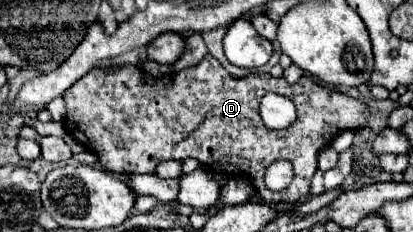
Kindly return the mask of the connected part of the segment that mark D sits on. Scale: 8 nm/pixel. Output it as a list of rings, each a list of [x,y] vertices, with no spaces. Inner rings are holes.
[[[210,54],[204,56],[204,60],[196,68],[188,68],[178,74],[166,74],[162,78],[148,78],[146,72],[142,72],[136,66],[120,66],[110,72],[94,68],[78,82],[74,82],[70,90],[64,92],[64,100],[66,100],[66,118],[64,118],[66,132],[72,138],[76,138],[86,150],[98,154],[100,164],[108,172],[152,173],[164,160],[196,158],[204,168],[208,168],[210,172],[218,172],[224,178],[230,176],[252,178],[258,194],[266,202],[298,202],[300,198],[306,198],[310,190],[310,180],[318,168],[320,150],[326,148],[338,132],[362,128],[362,124],[368,122],[368,114],[370,114],[364,102],[340,94],[330,86],[314,82],[308,76],[302,76],[292,86],[286,84],[284,78],[272,78],[270,74],[232,78],[222,68],[222,64]],[[268,92],[288,96],[294,102],[298,118],[292,126],[288,126],[288,130],[270,130],[264,126],[258,110],[260,110],[262,96]],[[274,160],[288,160],[294,166],[294,180],[288,186],[288,192],[284,194],[272,192],[264,184],[264,172]]]

